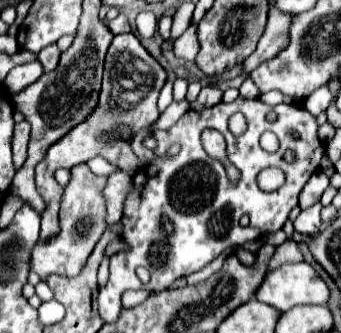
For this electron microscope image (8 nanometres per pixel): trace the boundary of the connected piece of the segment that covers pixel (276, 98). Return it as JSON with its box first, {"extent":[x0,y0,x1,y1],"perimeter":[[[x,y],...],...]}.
{"extent":[260,91,294,105],"perimeter":[[[270,91],[270,93],[262,93],[260,101],[266,105],[280,105],[280,103],[294,103],[292,99],[288,99],[286,95],[282,95],[280,91]]]}

